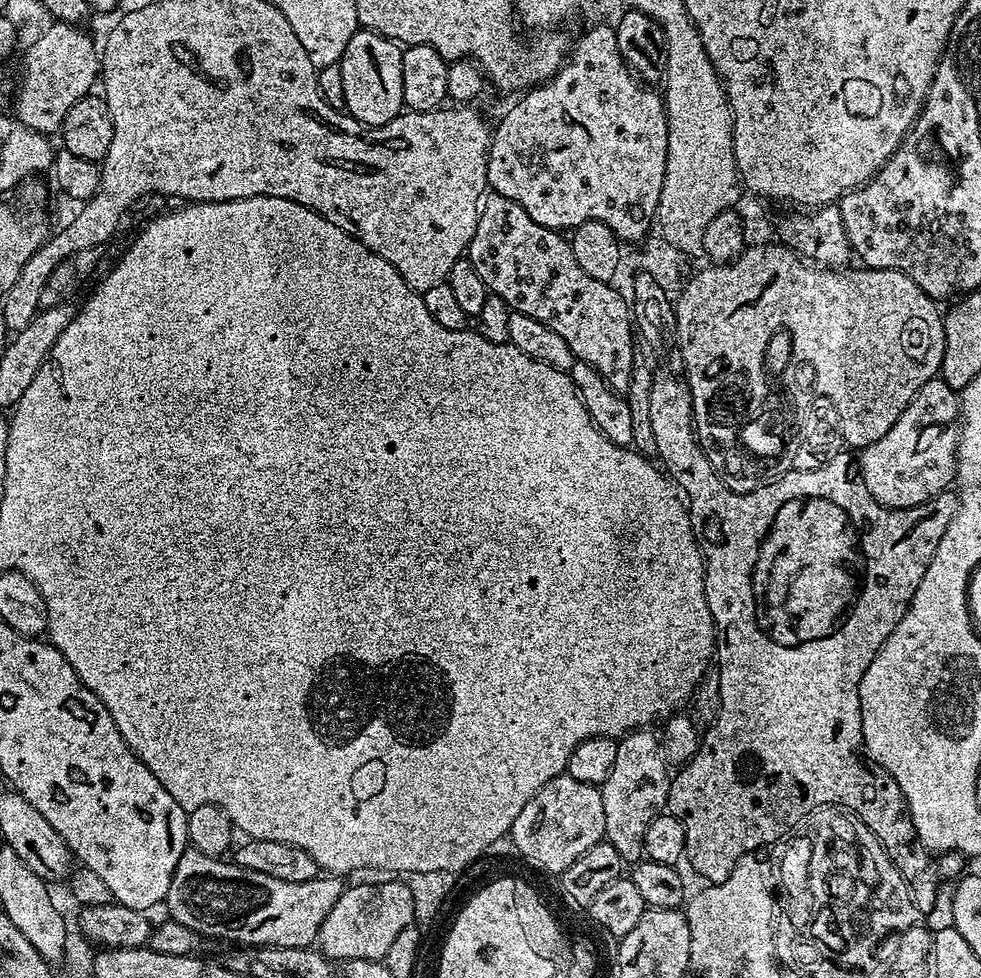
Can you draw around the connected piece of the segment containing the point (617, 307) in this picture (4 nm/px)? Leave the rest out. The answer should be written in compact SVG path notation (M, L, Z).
M489 191L483 197L480 205L480 217L478 218L478 226L474 230L474 238L470 242L466 258L474 266L474 270L478 270L478 278L482 278L482 282L487 286L491 295L502 298L502 302L508 304L509 309L514 312L521 312L530 318L534 318L538 322L542 322L546 326L550 326L550 330L554 330L564 339L566 346L570 346L570 350L578 360L586 362L590 366L594 366L594 370L598 370L598 374L602 374L602 378L606 378L606 382L615 392L627 393L630 386L630 378L632 377L632 365L637 359L636 352L632 349L632 336L634 340L634 321L630 311L629 301L613 285L607 280L599 280L598 278L590 278L590 274L586 274L586 270L582 270L582 266L578 266L578 261L574 258L574 250L571 243L567 239L564 240L559 231L555 228L547 228L538 222L534 222L534 218L530 218L530 214L526 214L526 210L522 210L522 206L518 206L518 202L510 202L510 198L502 198L502 194Z

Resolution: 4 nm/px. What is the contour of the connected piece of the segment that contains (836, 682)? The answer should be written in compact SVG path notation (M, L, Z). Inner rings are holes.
M668 372L655 373L650 390L650 427L654 429L654 442L658 442L659 463L666 469L667 475L682 489L686 497L688 517L692 519L692 529L698 533L698 539L702 545L705 559L706 602L710 606L712 621L716 624L718 633L714 664L721 678L721 708L717 712L717 718L712 727L703 733L699 748L692 759L671 777L668 786L666 808L671 816L678 818L678 822L682 822L682 830L686 834L684 847L686 864L689 864L704 879L704 882L708 884L722 882L730 878L730 870L738 866L743 856L759 853L761 851L759 848L764 848L775 840L783 841L789 835L788 828L794 827L796 820L803 818L804 812L812 812L823 804L832 804L828 806L839 806L864 823L867 831L884 847L886 854L892 860L892 865L899 870L902 878L908 883L908 889L912 891L912 900L918 906L918 910L923 913L930 912L934 906L935 896L940 892L942 885L940 872L944 876L959 877L965 871L963 870L965 857L959 852L946 852L937 859L940 860L937 864L932 861L933 853L916 837L916 827L911 816L908 815L908 803L898 782L894 782L894 778L882 765L873 764L866 755L860 713L860 683L862 674L866 674L870 662L874 662L874 658L880 653L882 646L898 626L898 622L902 622L906 610L912 605L914 594L926 574L926 566L930 566L930 558L934 558L934 550L938 550L938 542L942 542L942 534L946 534L946 526L950 526L954 518L958 503L957 493L952 490L939 492L934 499L913 508L884 508L873 498L870 490L866 490L866 482L860 476L859 467L854 463L853 457L851 460L847 456L849 453L844 450L818 470L805 472L793 470L784 476L779 476L770 484L754 489L753 492L730 490L722 482L722 478L717 476L714 466L710 466L706 454L700 448L700 442L696 439L694 431L692 395L688 389L688 382L687 379L677 376L671 376Z

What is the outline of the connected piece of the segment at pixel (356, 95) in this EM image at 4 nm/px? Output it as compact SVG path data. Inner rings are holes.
M357 30L339 62L342 70L343 111L368 128L389 124L404 108L402 48L377 32Z

